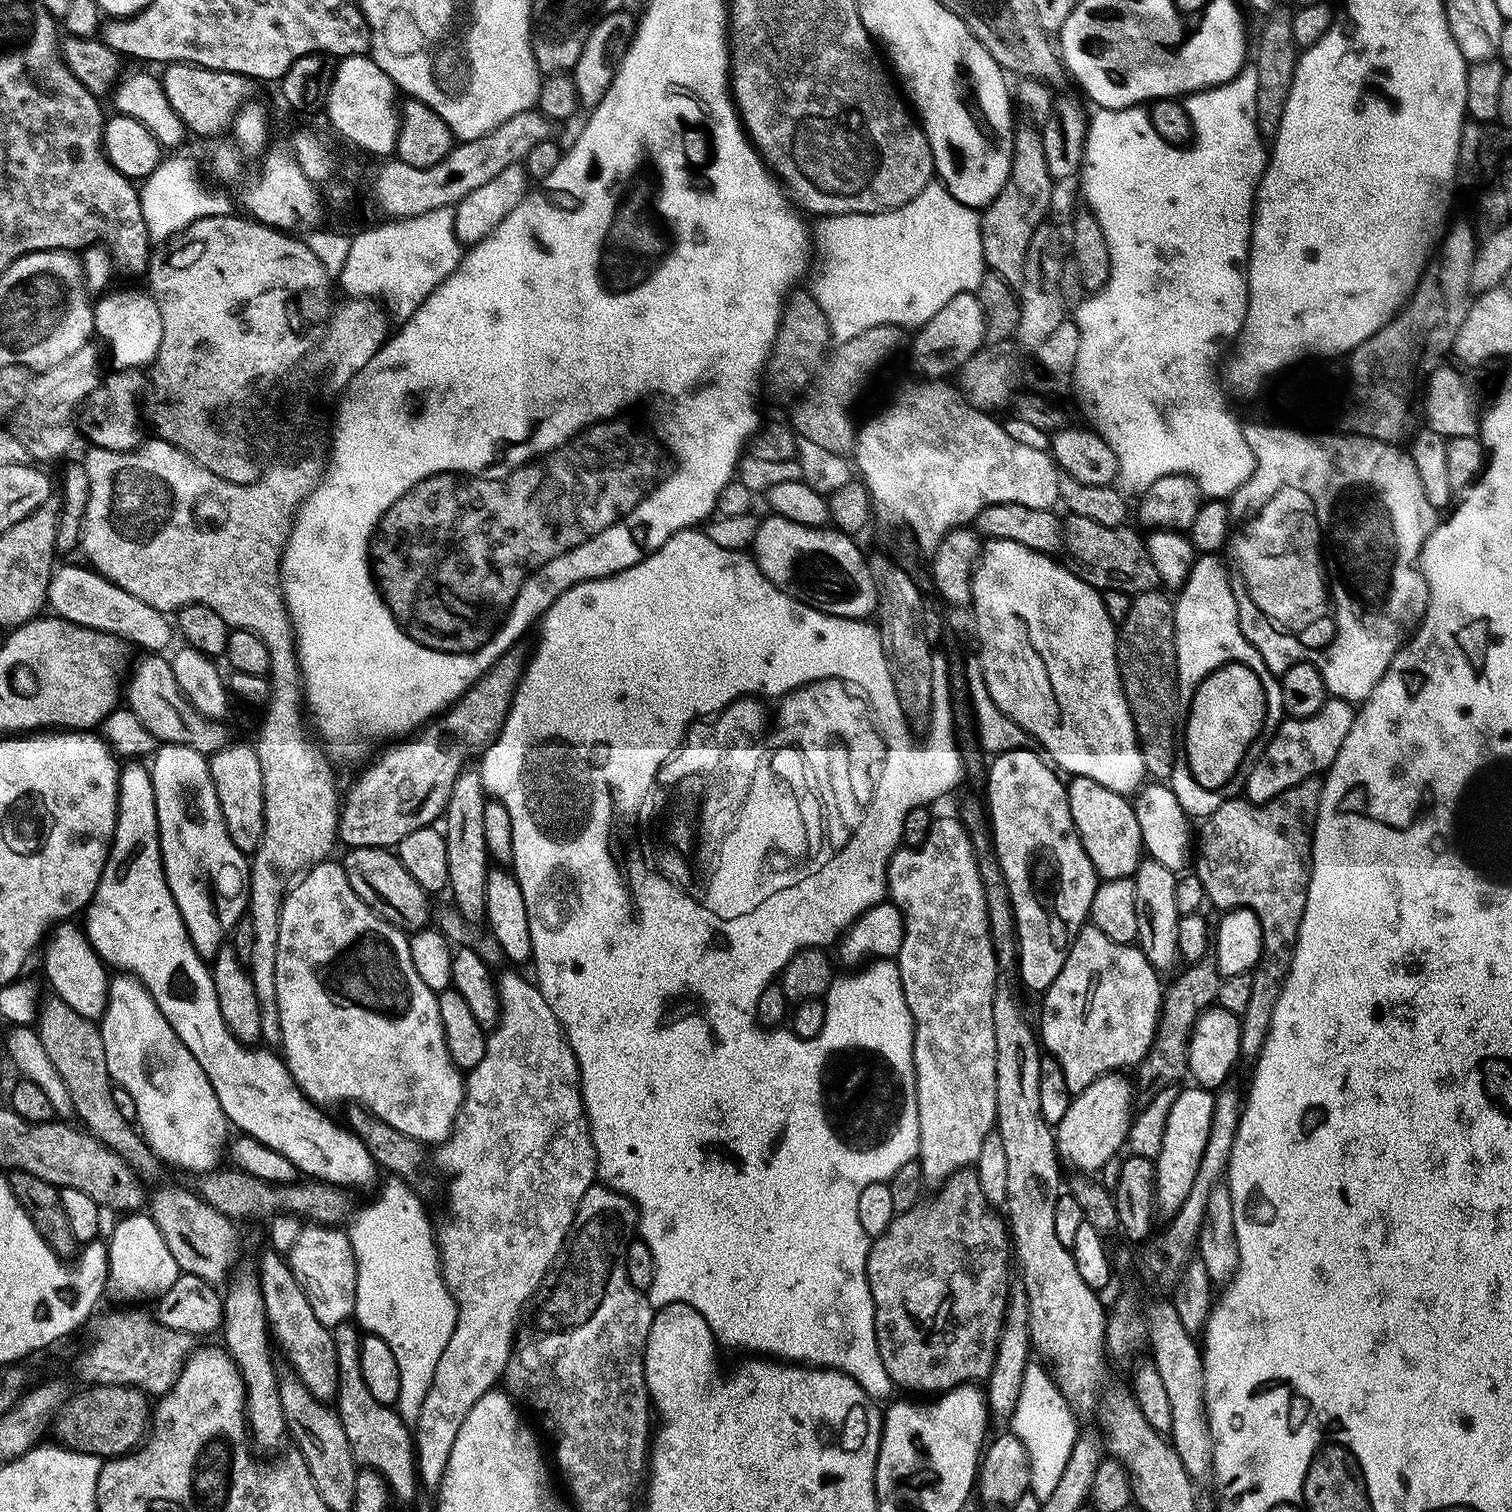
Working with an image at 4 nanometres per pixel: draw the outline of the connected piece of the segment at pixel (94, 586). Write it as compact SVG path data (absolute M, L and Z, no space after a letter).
M68 564L65 568L57 567L53 571L47 598L51 611L70 623L109 632L132 646L137 644L138 647L145 648L145 653L163 653L163 648L171 642L172 636L174 640L174 628L169 617L154 606L142 602L142 598L134 598L134 594L122 590L91 567L83 567Z

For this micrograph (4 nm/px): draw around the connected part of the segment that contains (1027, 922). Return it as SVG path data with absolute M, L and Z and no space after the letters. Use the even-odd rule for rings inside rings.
M1019 748L1009 752L1001 752L991 757L986 768L986 789L988 788L988 800L986 799L986 812L990 817L990 835L996 861L1000 863L1000 869L1004 875L1006 886L1010 890L1010 902L1016 915L1016 946L1018 949L1018 973L1020 980L1032 992L1043 994L1048 987L1058 978L1062 966L1066 962L1069 950L1076 940L1076 935L1085 927L1089 919L1098 877L1082 842L1078 838L1078 830L1074 826L1074 818L1070 818L1070 802L1068 801L1068 790L1065 781L1058 775L1057 769L1043 755L1038 756L1032 748Z

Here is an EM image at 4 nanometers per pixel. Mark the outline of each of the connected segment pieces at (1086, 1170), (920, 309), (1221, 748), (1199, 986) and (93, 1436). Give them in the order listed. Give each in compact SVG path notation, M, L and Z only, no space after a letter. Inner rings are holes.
M1116 1074L1101 1076L1095 1080L1090 1086L1086 1086L1086 1090L1079 1093L1078 1098L1073 1099L1069 1106L1068 1116L1062 1118L1060 1124L1055 1125L1054 1135L1056 1137L1056 1155L1065 1165L1073 1164L1076 1170L1084 1174L1099 1173L1104 1162L1109 1161L1110 1157L1117 1155L1125 1147L1128 1139L1128 1126L1130 1123L1129 1113L1124 1113L1127 1110L1128 1104L1130 1108L1130 1084L1124 1080L1119 1080L1121 1077ZM1092 1104L1113 1104L1116 1108L1108 1108L1103 1112L1102 1109L1096 1108L1092 1112Z
M939 182L928 184L926 190L922 190L922 194L918 194L918 198L906 202L906 206L898 206L889 212L826 216L817 219L815 223L814 252L818 260L820 256L820 277L816 280L814 295L816 301L822 306L822 310L826 310L826 318L830 318L830 322L834 322L837 330L843 336L849 338L860 336L863 332L872 332L875 328L884 330L889 326L895 326L901 330L909 330L908 328L916 328L919 324L927 325L934 318L934 314L938 314L938 310L942 310L942 306L946 306L946 302L950 302L950 298L954 298L954 294L976 292L986 275L984 251L982 250L982 234L980 233L980 216L977 209L968 208L962 202L958 202L958 198L954 198L954 194L950 194L950 190Z
M1229 663L1225 666L1216 668L1215 671L1209 674L1207 678L1204 679L1201 684L1199 684L1194 693L1192 701L1190 702L1190 707L1186 710L1186 715L1188 715L1188 718L1186 720L1186 738L1184 740L1183 737L1182 740L1183 745L1184 742L1186 744L1186 755L1184 755L1184 761L1189 766L1189 770L1191 770L1191 774L1194 780L1196 780L1196 782L1200 784L1202 788L1218 790L1224 787L1225 784L1227 784L1229 781L1231 781L1237 770L1241 769L1241 766L1243 765L1242 760L1246 752L1249 750L1252 742L1257 738L1259 732L1263 731L1263 722L1266 717L1265 690L1259 676L1256 675L1256 673L1254 673L1251 668L1244 665L1244 663Z
M1205 958L1197 964L1188 964L1185 969L1169 988L1167 985L1160 1002L1160 1020L1156 1023L1156 1037L1143 1062L1135 1069L1134 1104L1137 1109L1144 1108L1146 1102L1151 1102L1154 1094L1159 1094L1167 1088L1176 1088L1181 1083L1179 1080L1188 1076L1188 1051L1192 1031L1202 1013L1216 1004L1222 977L1215 959Z
M94 1384L78 1396L69 1395L60 1405L50 1429L57 1445L101 1458L119 1458L144 1443L153 1419L147 1392L121 1384Z

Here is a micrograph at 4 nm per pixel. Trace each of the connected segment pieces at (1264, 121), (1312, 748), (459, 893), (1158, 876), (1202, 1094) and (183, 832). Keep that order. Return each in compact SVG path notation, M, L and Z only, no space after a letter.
M1278 6L1265 17L1258 46L1254 48L1256 60L1254 66L1258 70L1257 101L1255 102L1255 121L1258 122L1260 135L1266 140L1275 139L1278 126L1281 125L1285 104L1293 85L1293 75L1296 72L1298 47L1294 43L1291 11Z
M1328 698L1324 705L1309 717L1284 718L1276 732L1267 737L1268 745L1265 746L1264 753L1257 758L1256 765L1247 769L1248 780L1244 786L1247 799L1254 804L1264 804L1278 794L1298 786L1298 782L1327 773L1334 758L1338 758L1338 750L1342 750L1342 742L1346 742L1346 734L1350 734L1350 726L1355 717L1353 705L1348 701Z
M476 766L465 767L454 782L450 802L442 817L442 831L446 842L446 866L448 867L448 888L452 892L451 903L462 918L473 925L485 919L486 878L490 871L490 857L486 850L482 814L486 810L486 793Z
M1151 858L1141 859L1134 877L1136 881L1136 909L1138 910L1138 934L1136 944L1146 954L1150 966L1157 973L1164 974L1180 960L1178 946L1178 922L1181 914L1178 901L1174 899L1174 890L1178 879L1177 873L1166 870L1162 862L1154 862Z
M1199 1086L1181 1087L1174 1098L1174 1106L1166 1118L1166 1134L1162 1138L1162 1150L1158 1150L1156 1165L1156 1210L1161 1217L1178 1214L1194 1178L1198 1178L1198 1166L1202 1166L1202 1154L1206 1150L1206 1138L1210 1138L1210 1122L1214 1118L1214 1095Z
M161 743L157 748L156 757L153 758L152 764L150 763L150 771L158 814L160 857L164 877L170 886L170 894L182 914L182 922L186 926L190 942L200 957L211 958L225 943L226 937L235 929L241 916L245 915L248 907L250 860L234 846L227 832L205 753L178 744Z

